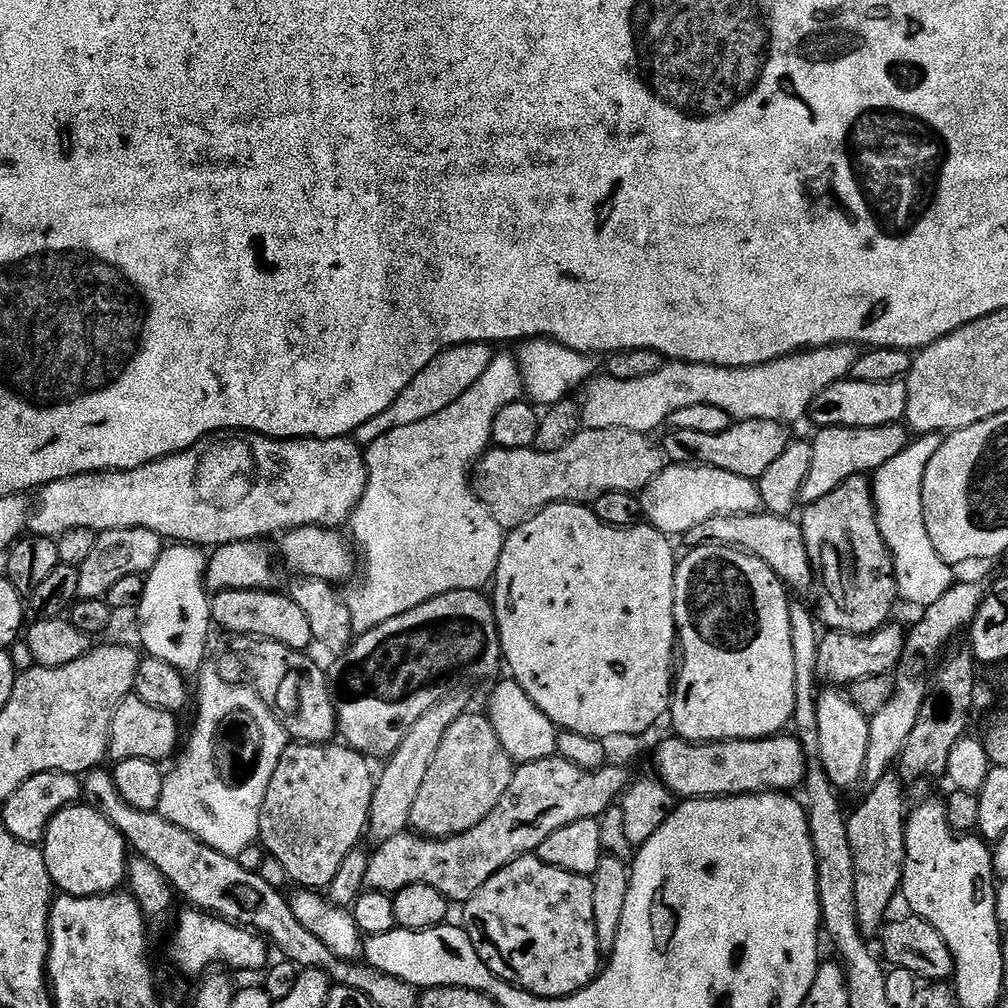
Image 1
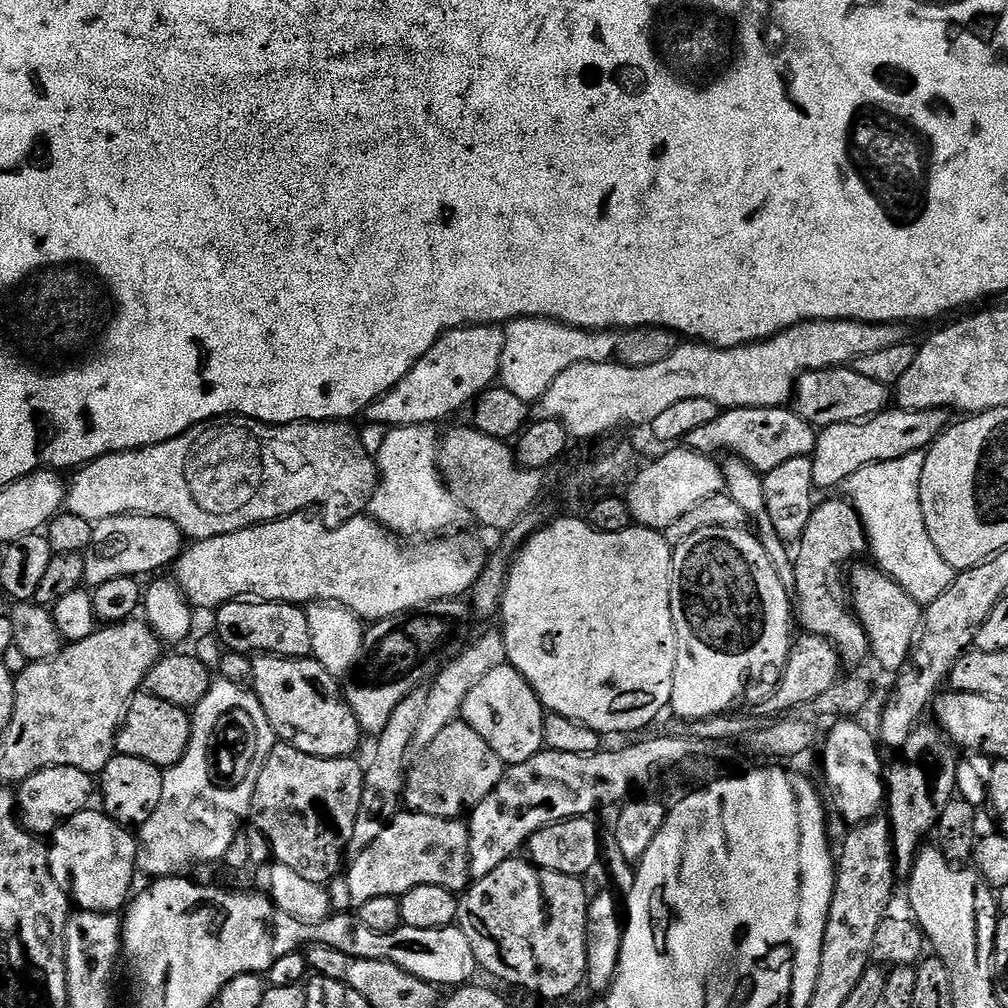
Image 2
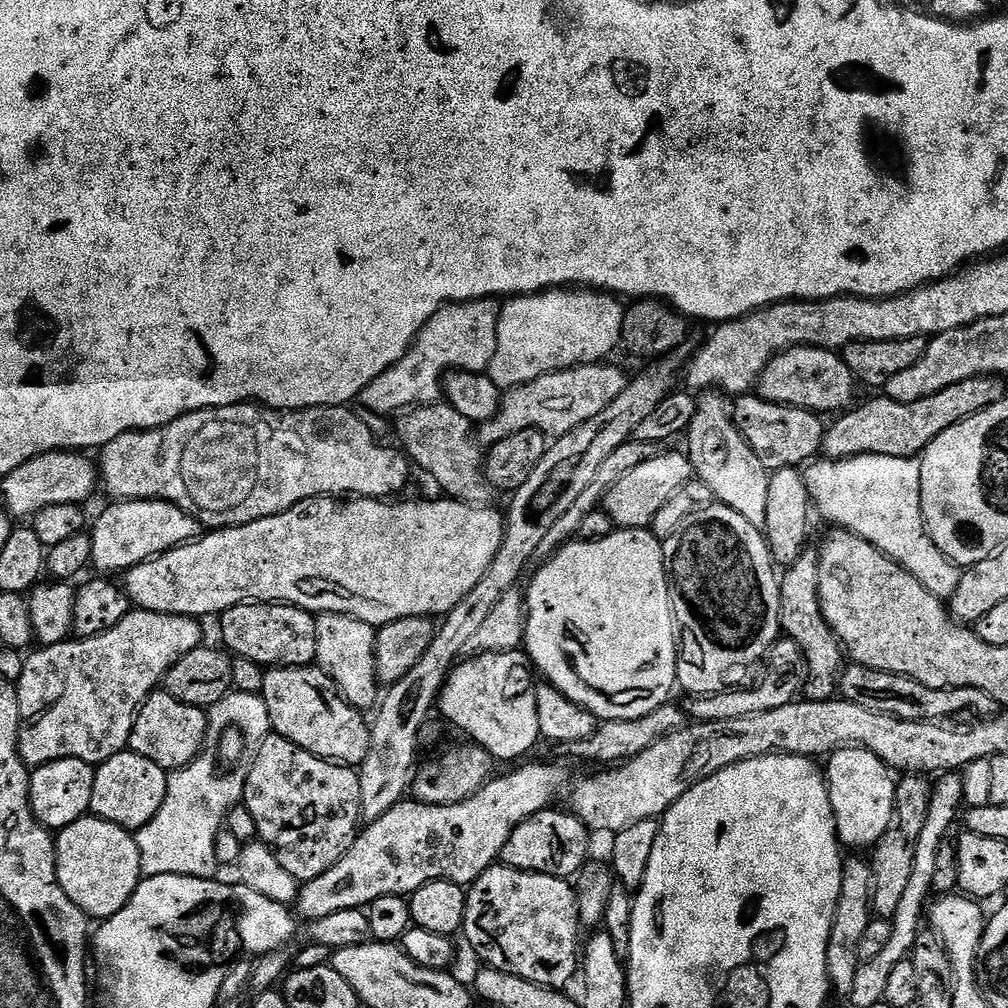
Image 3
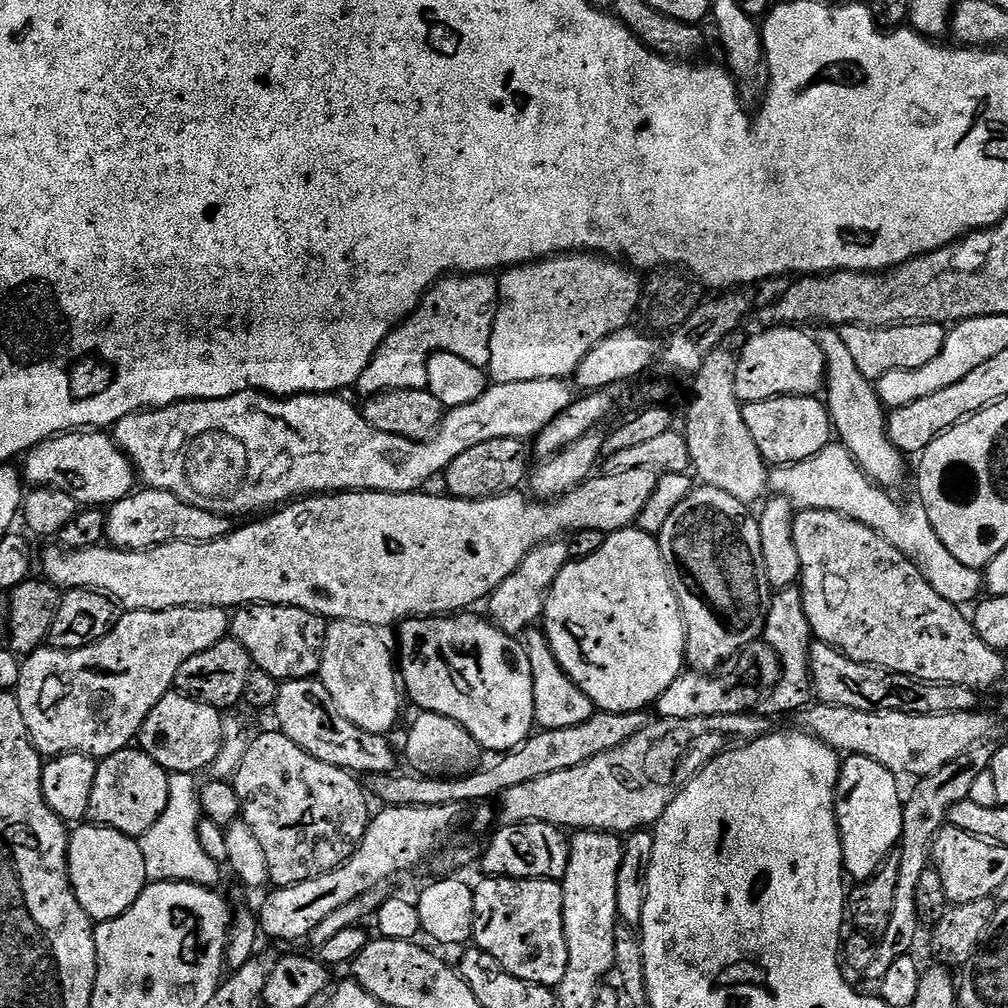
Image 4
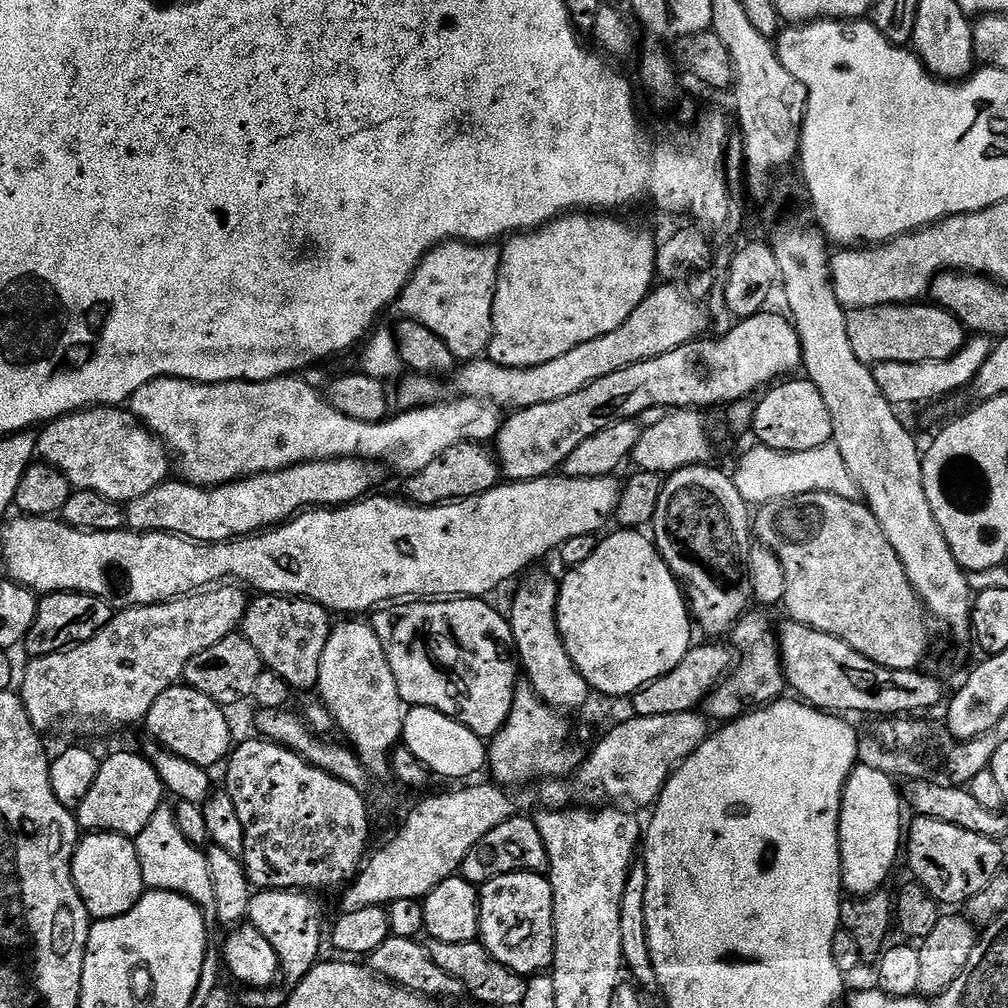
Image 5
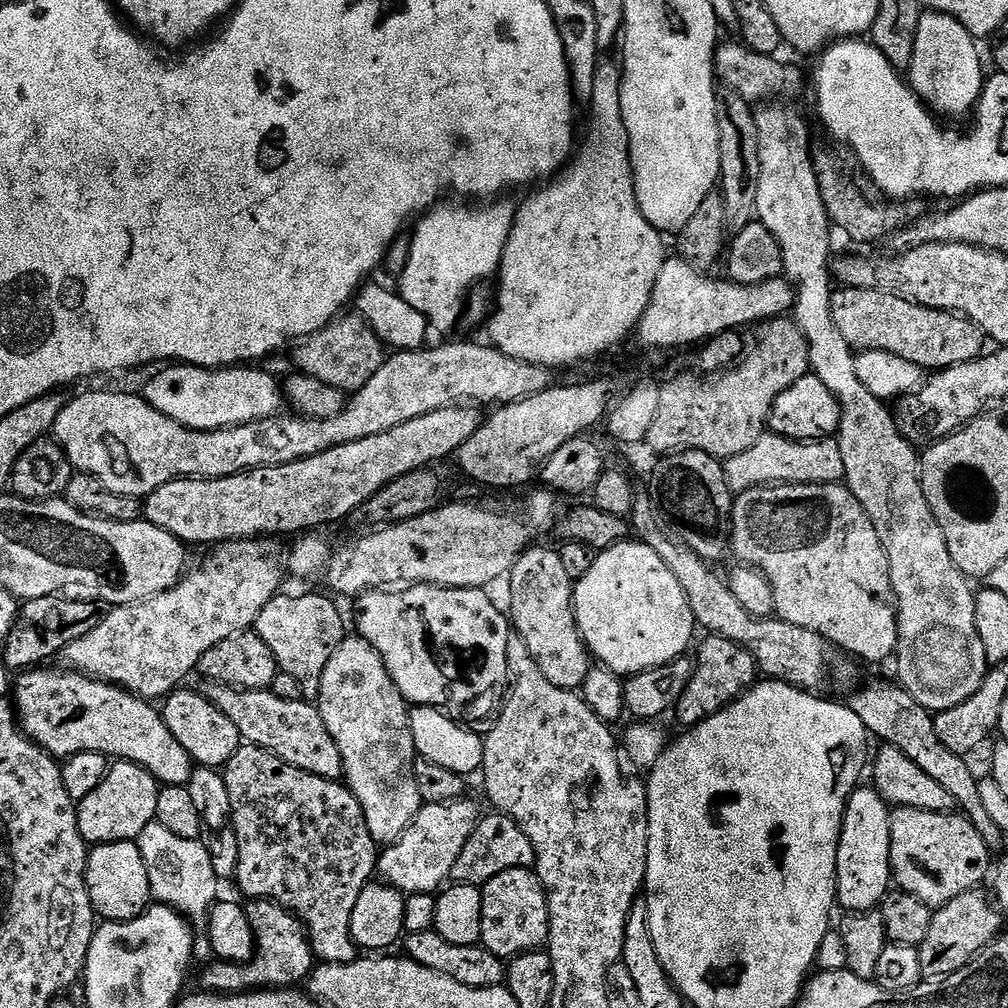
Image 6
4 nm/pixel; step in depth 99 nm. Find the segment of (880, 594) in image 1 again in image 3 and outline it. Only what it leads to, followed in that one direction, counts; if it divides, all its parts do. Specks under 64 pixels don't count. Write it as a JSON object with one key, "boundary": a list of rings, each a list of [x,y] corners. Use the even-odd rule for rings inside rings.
{"boundary":[[[806,550],[800,555],[798,562],[783,569],[780,581],[780,626],[787,639],[798,642],[804,655],[806,679],[802,689],[803,699],[822,702],[837,695],[840,674],[846,664],[846,653],[840,639],[822,614],[816,589],[817,563],[817,553]]]}

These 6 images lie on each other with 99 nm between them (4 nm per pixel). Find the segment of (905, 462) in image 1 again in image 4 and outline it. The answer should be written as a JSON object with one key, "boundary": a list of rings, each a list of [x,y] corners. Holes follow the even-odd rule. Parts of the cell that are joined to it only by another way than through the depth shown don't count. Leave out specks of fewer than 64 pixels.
{"boundary":[[[833,442],[827,444],[818,454],[814,454],[814,458],[806,458],[797,464],[782,464],[773,467],[768,474],[767,487],[777,496],[785,496],[799,509],[834,510],[838,514],[870,526],[870,530],[884,536],[886,542],[893,544],[903,556],[907,556],[909,560],[915,560],[920,574],[926,578],[926,582],[930,582],[930,586],[934,586],[934,590],[938,590],[938,594],[942,594],[942,598],[946,598],[946,602],[957,606],[965,606],[964,604],[970,603],[969,605],[971,605],[981,599],[982,589],[984,588],[984,577],[981,569],[962,566],[962,562],[958,562],[958,558],[954,558],[954,554],[950,554],[950,550],[946,550],[946,546],[942,546],[938,534],[934,534],[924,507],[903,508],[888,493],[891,491],[887,487],[876,484],[860,469],[858,462],[852,456],[852,452],[846,450],[843,444]]]}

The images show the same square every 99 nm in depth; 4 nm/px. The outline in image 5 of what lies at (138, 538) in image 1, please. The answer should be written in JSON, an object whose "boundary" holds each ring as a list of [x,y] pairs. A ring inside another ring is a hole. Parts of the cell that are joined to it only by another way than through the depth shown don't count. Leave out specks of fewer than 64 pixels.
{"boundary":[[[309,460],[307,464],[295,464],[293,468],[283,468],[277,472],[259,472],[257,476],[246,476],[235,480],[233,484],[222,484],[219,488],[198,488],[195,484],[185,484],[183,482],[165,482],[158,485],[150,494],[142,494],[142,498],[134,498],[126,504],[126,524],[133,532],[169,532],[172,536],[183,536],[185,540],[199,542],[202,544],[224,544],[227,540],[239,540],[241,536],[255,536],[261,530],[275,528],[281,524],[287,524],[294,516],[300,515],[305,510],[315,510],[317,508],[343,508],[346,504],[355,504],[357,500],[363,500],[373,491],[372,488],[379,478],[380,472],[375,463],[366,460]]]}

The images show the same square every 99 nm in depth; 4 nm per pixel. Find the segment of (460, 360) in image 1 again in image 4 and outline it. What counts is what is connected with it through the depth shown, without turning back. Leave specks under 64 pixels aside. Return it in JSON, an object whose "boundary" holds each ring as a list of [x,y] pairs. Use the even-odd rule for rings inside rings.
{"boundary":[[[469,272],[445,276],[424,295],[411,316],[404,317],[383,340],[356,380],[355,389],[364,398],[396,389],[426,390],[426,366],[436,352],[457,354],[471,365],[486,368],[490,362],[490,338],[499,299],[500,281],[495,275]]]}

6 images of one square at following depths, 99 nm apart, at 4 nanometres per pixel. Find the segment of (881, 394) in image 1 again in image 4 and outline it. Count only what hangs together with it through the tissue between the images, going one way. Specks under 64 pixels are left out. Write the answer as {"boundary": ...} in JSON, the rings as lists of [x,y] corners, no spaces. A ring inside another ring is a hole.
{"boundary":[[[777,324],[775,326],[764,326],[759,329],[761,332],[756,332],[744,344],[744,349],[739,349],[736,357],[736,396],[740,400],[741,405],[753,404],[754,402],[762,402],[770,398],[778,398],[779,396],[815,396],[819,397],[825,391],[826,381],[828,378],[828,363],[822,354],[820,341],[815,335],[812,336],[811,331],[805,330],[800,326],[789,326],[786,324]]]}

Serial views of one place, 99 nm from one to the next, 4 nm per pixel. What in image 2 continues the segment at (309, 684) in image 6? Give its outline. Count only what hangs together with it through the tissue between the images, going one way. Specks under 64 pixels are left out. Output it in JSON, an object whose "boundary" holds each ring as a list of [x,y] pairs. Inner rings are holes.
{"boundary":[[[241,598],[232,600],[228,604],[223,604],[220,608],[215,609],[216,616],[216,633],[215,639],[229,652],[243,652],[245,654],[263,654],[266,656],[285,656],[291,660],[302,660],[312,656],[312,643],[310,642],[310,622],[308,621],[307,611],[299,604],[281,604],[278,600],[261,600],[257,602],[252,598]]]}

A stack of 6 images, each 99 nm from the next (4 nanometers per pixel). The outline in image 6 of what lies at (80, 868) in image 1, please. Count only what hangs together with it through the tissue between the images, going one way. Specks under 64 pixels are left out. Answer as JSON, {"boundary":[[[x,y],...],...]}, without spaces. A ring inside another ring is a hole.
{"boundary":[[[135,840],[95,845],[88,854],[84,881],[90,894],[92,911],[101,921],[133,920],[150,907],[150,874],[146,874],[146,862],[142,862],[140,846]]]}

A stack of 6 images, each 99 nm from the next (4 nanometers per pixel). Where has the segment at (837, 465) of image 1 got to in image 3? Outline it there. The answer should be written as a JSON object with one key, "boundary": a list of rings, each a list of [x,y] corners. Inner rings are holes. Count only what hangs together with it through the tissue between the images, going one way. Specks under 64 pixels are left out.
{"boundary":[[[997,375],[975,376],[974,378],[966,378],[966,382],[954,382],[954,386],[946,386],[946,390],[942,390],[930,398],[922,398],[913,404],[894,402],[887,398],[868,400],[861,408],[856,406],[837,415],[833,419],[836,421],[827,425],[822,449],[823,455],[829,460],[845,460],[851,456],[861,456],[862,454],[886,454],[890,458],[919,457],[926,450],[926,446],[930,446],[930,442],[934,442],[934,438],[938,438],[938,434],[950,430],[950,426],[954,426],[1005,399],[1004,384],[1005,381]]]}

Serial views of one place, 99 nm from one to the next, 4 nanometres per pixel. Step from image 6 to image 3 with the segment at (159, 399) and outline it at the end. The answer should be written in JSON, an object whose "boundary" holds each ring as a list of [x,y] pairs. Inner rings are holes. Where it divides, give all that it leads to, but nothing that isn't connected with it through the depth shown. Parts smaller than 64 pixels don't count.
{"boundary":[[[580,362],[574,368],[562,368],[507,389],[496,416],[479,425],[479,443],[491,446],[510,438],[510,434],[522,434],[522,430],[531,428],[537,428],[549,438],[570,434],[570,430],[590,422],[594,414],[602,414],[602,410],[622,394],[626,383],[624,372],[610,365],[608,362]],[[259,402],[246,404],[231,404],[221,408],[203,408],[197,412],[187,412],[182,418],[170,422],[161,428],[151,428],[145,432],[127,432],[106,447],[99,449],[98,456],[98,480],[106,491],[112,495],[113,501],[117,500],[165,500],[190,514],[200,525],[208,530],[222,528],[237,528],[250,522],[258,522],[262,518],[270,518],[290,510],[303,500],[309,500],[315,496],[331,496],[333,498],[392,498],[395,492],[400,492],[408,484],[408,468],[410,461],[403,451],[395,447],[383,448],[376,441],[374,433],[368,429],[368,424],[360,416],[352,413],[348,406],[338,408],[301,408],[299,410],[280,411],[275,408],[266,408]]]}

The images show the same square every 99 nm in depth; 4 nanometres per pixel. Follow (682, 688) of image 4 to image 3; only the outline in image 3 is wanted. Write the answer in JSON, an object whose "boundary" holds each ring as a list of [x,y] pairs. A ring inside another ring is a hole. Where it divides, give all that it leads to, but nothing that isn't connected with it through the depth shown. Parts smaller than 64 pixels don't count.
{"boundary":[[[781,638],[772,646],[767,657],[768,673],[764,681],[757,688],[748,688],[745,692],[728,692],[721,690],[713,692],[710,696],[696,696],[686,704],[686,712],[693,721],[729,720],[730,718],[746,718],[746,714],[762,714],[762,710],[774,710],[778,706],[793,703],[801,695],[806,679],[806,665],[804,655],[798,642]]]}

